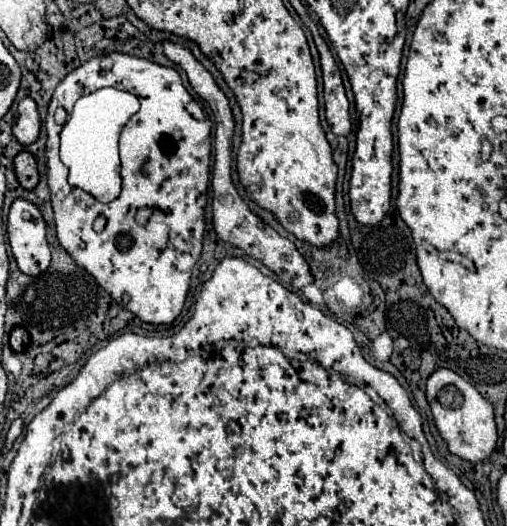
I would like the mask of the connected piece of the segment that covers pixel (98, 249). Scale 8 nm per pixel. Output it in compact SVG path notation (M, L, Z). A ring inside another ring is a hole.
M113 52L101 58L100 66L99 58L91 58L67 74L55 88L47 114L47 185L57 240L115 302L121 304L121 294L129 292L131 302L125 308L149 324L171 324L177 318L185 304L191 270L199 260L203 244L211 168L211 122L199 122L189 116L185 108L191 100L193 98L181 84L181 76L175 68ZM105 86L127 90L141 102L137 116L133 116L121 132L119 150L123 190L121 196L109 204L97 202L91 194L73 188L67 182L67 170L59 160L62 126L53 120L55 108L63 106L66 111L72 111L79 96ZM141 208L149 212L147 220L137 218ZM97 216L107 218L103 232L93 230Z

